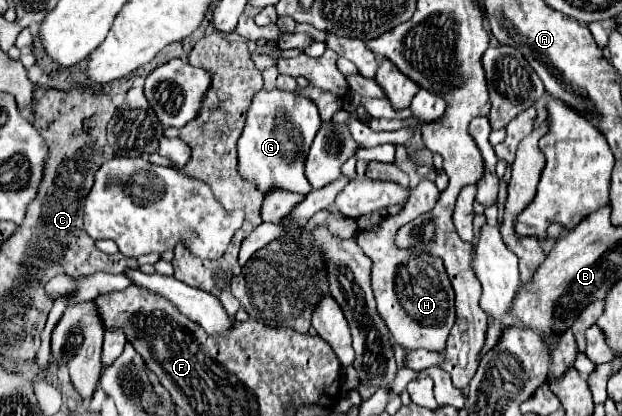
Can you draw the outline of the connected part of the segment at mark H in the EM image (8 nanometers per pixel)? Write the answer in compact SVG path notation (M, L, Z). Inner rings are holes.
M423 179L413 193L405 209L397 215L387 215L375 229L363 229L357 233L355 241L363 253L373 261L371 265L371 287L377 301L377 313L389 327L391 335L405 349L429 349L439 351L447 341L447 333L455 321L455 299L453 287L443 267L443 261L419 249L399 249L395 245L395 235L399 227L413 221L435 207L439 199L439 189L433 181Z

